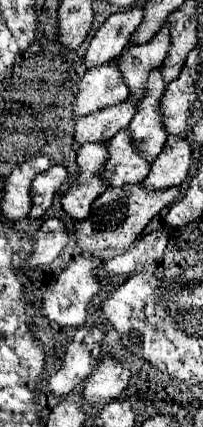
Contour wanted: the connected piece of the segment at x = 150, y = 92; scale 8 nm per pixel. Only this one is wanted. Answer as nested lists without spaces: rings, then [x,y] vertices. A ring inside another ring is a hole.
[[[153,69],[145,83],[145,97],[139,101],[137,113],[129,123],[131,139],[137,145],[137,149],[141,149],[149,165],[157,159],[167,141],[167,133],[161,129],[161,111],[159,111],[159,99],[163,91],[165,83],[161,71]]]

